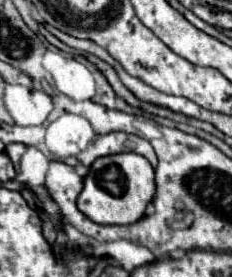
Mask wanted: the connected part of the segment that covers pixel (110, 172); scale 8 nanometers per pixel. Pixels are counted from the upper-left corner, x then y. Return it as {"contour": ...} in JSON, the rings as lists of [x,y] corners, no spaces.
{"contour":[[[133,152],[97,158],[91,164],[83,184],[85,186],[77,198],[77,208],[97,224],[133,224],[143,218],[147,204],[155,196],[153,168],[147,158]]]}

